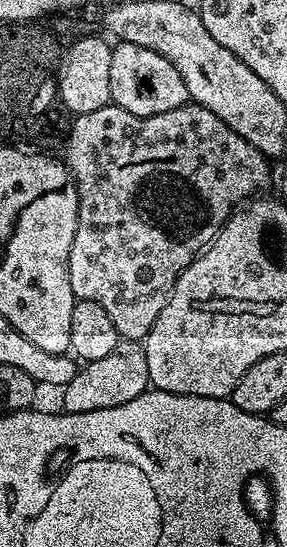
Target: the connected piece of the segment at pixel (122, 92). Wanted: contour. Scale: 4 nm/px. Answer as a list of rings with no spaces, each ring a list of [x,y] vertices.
[[[129,42],[112,46],[110,92],[115,105],[143,118],[170,112],[189,101],[188,89],[182,84],[182,76],[178,76],[178,68],[174,68],[166,56],[158,56],[158,52],[150,52],[150,48],[138,48],[138,44]]]

